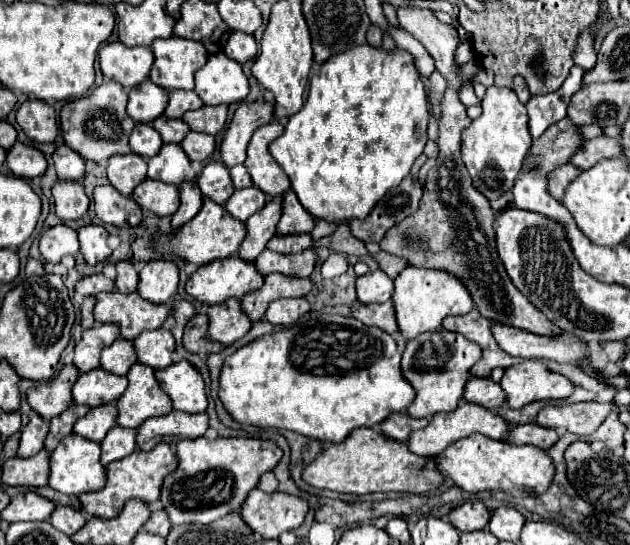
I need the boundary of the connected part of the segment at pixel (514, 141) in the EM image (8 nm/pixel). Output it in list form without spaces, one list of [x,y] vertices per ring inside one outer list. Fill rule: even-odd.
[[[489,87],[483,97],[483,113],[463,131],[463,147],[461,155],[465,167],[475,183],[475,187],[489,199],[499,199],[507,193],[519,171],[523,169],[523,161],[531,149],[531,133],[527,129],[527,109],[517,99],[517,95],[509,87]]]

